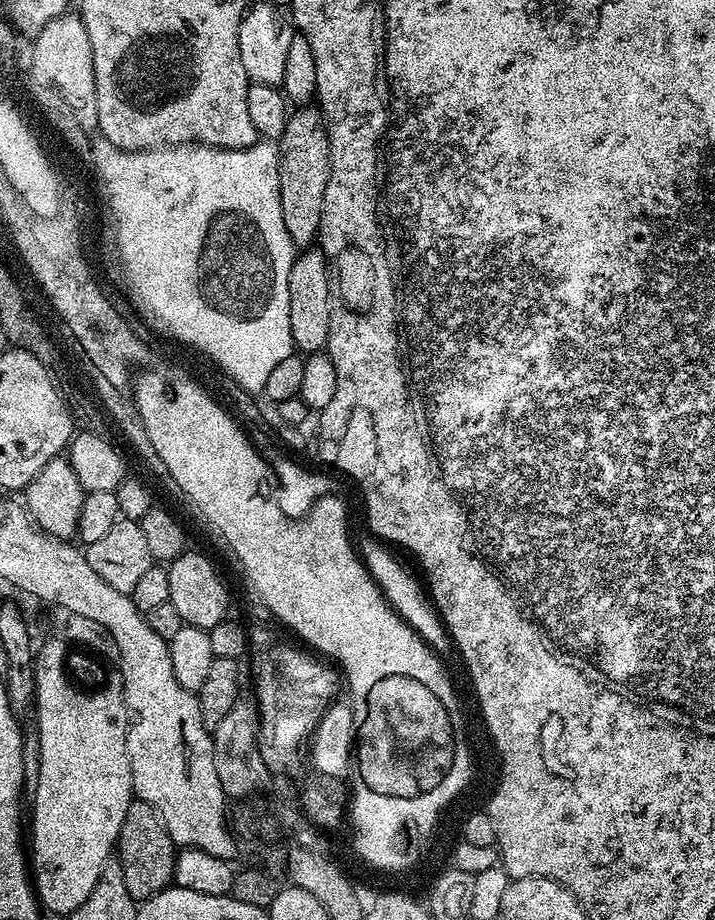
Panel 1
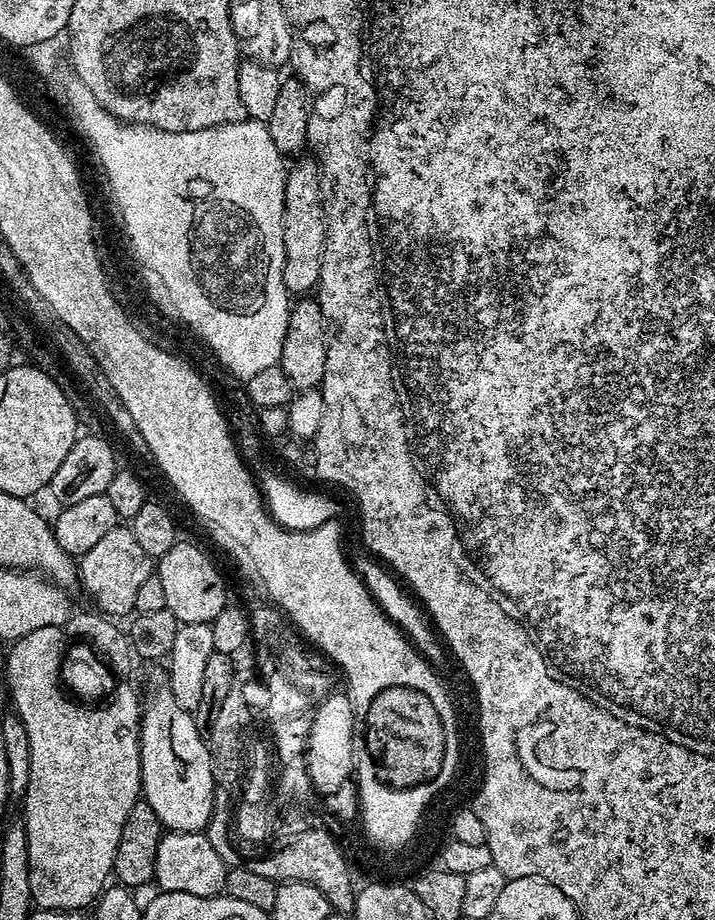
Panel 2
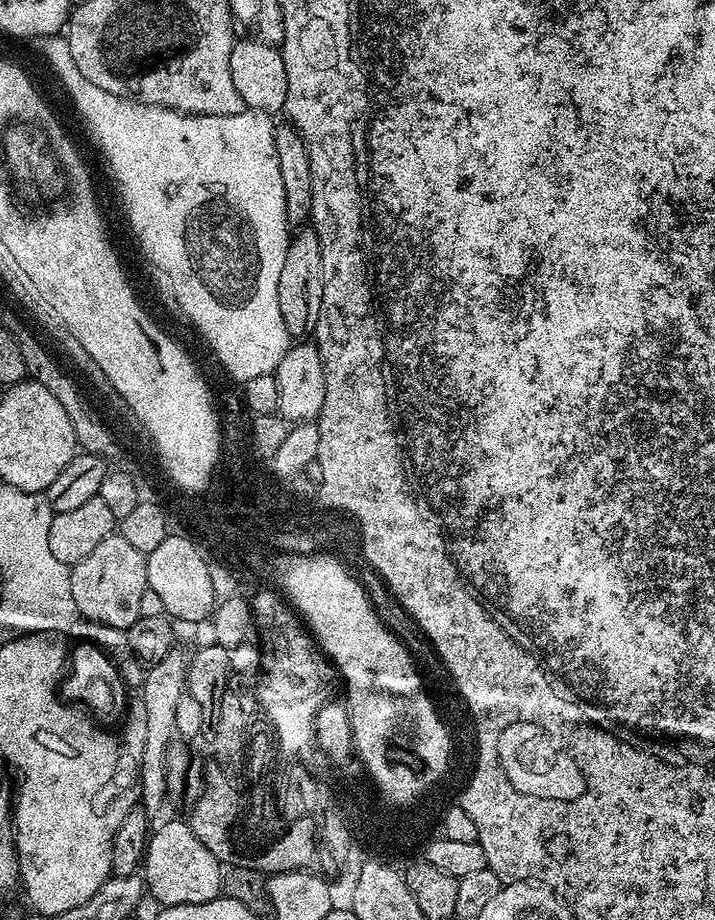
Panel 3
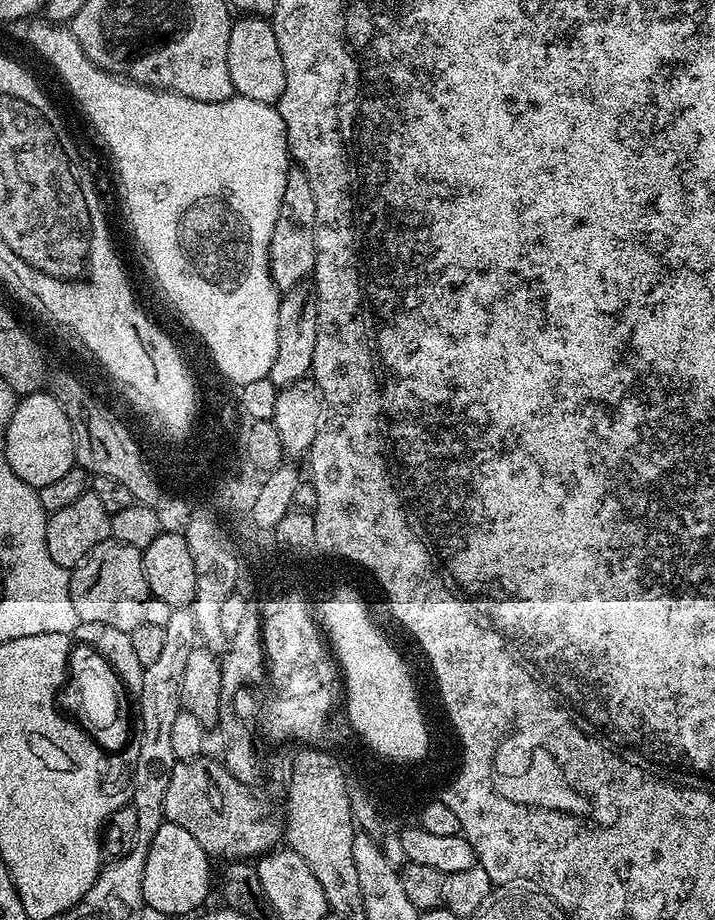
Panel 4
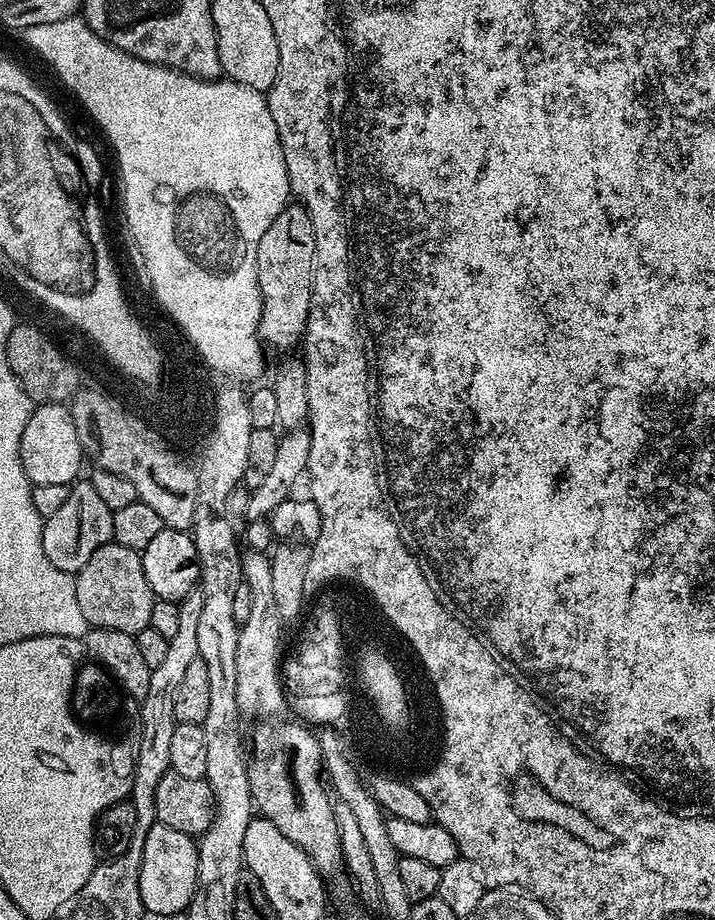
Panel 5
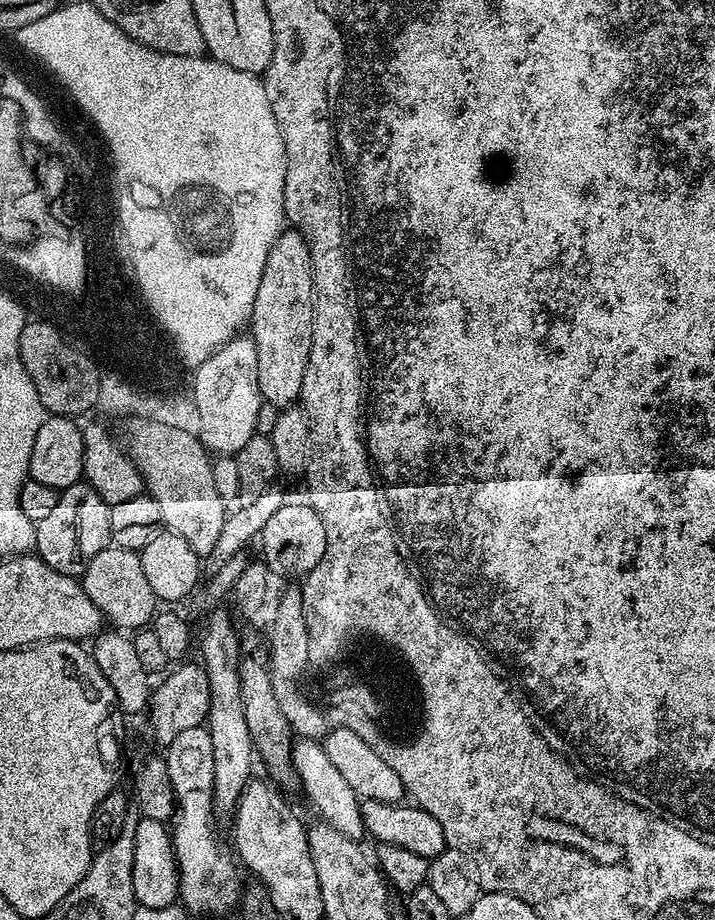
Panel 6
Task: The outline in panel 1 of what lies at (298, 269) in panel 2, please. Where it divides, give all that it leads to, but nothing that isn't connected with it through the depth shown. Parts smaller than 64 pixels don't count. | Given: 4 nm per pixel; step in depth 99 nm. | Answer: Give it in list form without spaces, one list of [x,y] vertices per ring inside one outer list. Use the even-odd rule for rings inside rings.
[[[300,106],[289,115],[286,130],[278,141],[280,161],[278,162],[278,186],[282,198],[282,222],[286,222],[286,234],[290,234],[292,243],[303,250],[320,235],[320,219],[326,198],[326,186],[330,182],[330,146],[328,130],[324,123],[324,114],[316,106]]]

